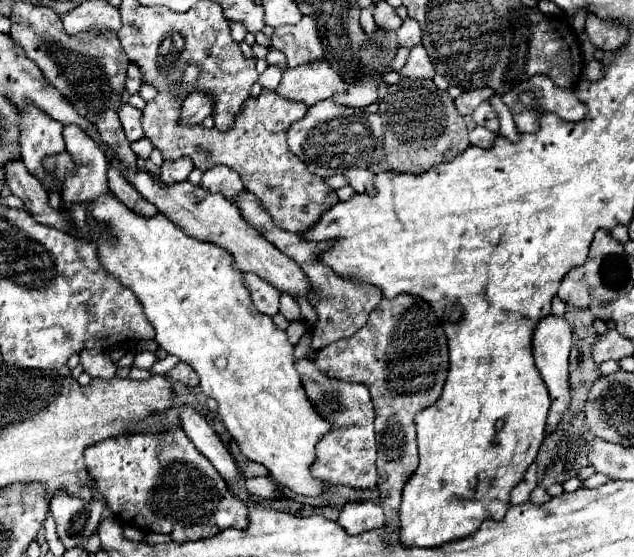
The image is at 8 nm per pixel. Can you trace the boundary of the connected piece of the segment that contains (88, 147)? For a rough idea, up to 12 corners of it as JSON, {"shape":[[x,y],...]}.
{"shape":[[77,124],[63,126],[77,174],[65,180],[65,206],[109,192],[107,158]]}

